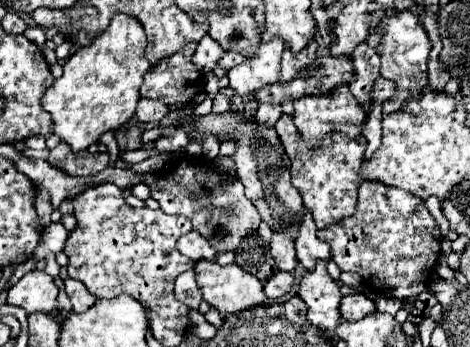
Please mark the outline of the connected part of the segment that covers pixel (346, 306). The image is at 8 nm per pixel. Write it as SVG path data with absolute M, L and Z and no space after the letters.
M363 294L343 296L343 300L340 302L340 312L345 320L361 320L375 310L375 304Z

